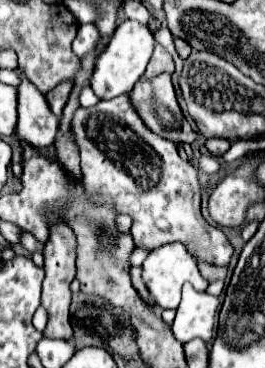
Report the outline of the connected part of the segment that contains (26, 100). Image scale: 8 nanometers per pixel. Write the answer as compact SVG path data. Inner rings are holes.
M21 74L19 84L19 122L17 138L29 142L29 146L41 150L55 142L59 118L49 110L45 96Z

